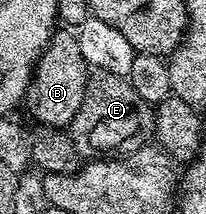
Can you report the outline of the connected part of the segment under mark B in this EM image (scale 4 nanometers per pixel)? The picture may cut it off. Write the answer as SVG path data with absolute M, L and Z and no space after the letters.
M57 32L49 48L45 49L36 66L30 86L32 113L41 122L41 126L63 130L71 126L72 120L84 103L90 84L90 66L82 55L82 47L75 36Z

